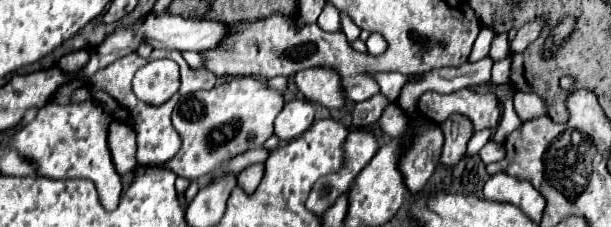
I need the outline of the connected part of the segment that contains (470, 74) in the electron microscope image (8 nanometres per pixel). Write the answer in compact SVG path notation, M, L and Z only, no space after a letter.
M487 56L479 62L465 62L459 68L433 68L425 74L411 74L409 82L401 88L397 104L405 114L413 116L421 94L429 90L451 94L461 88L469 88L473 84L477 86L483 82L489 82L491 66L493 66L493 60Z

